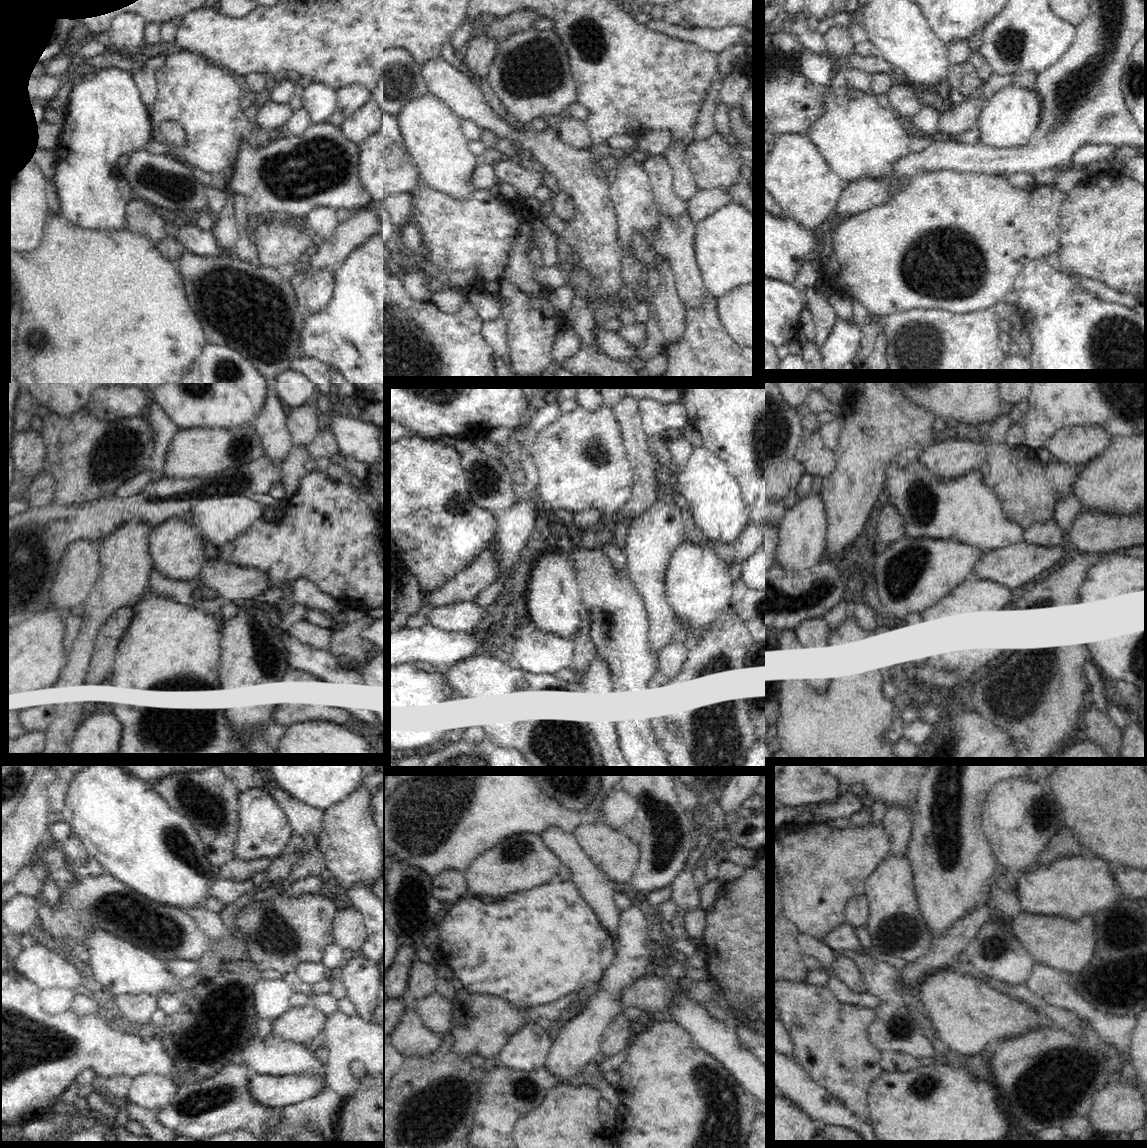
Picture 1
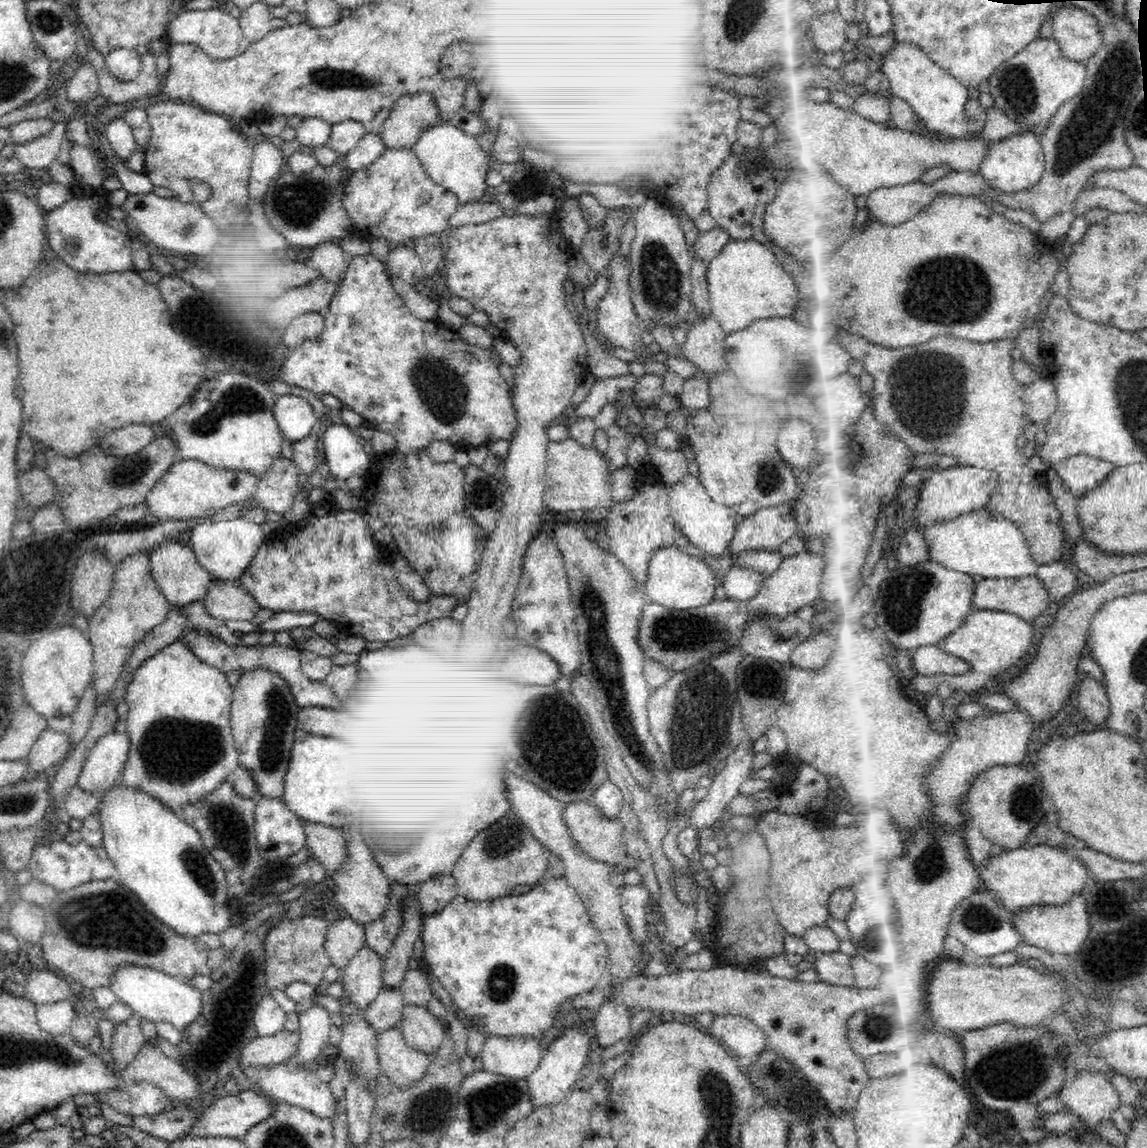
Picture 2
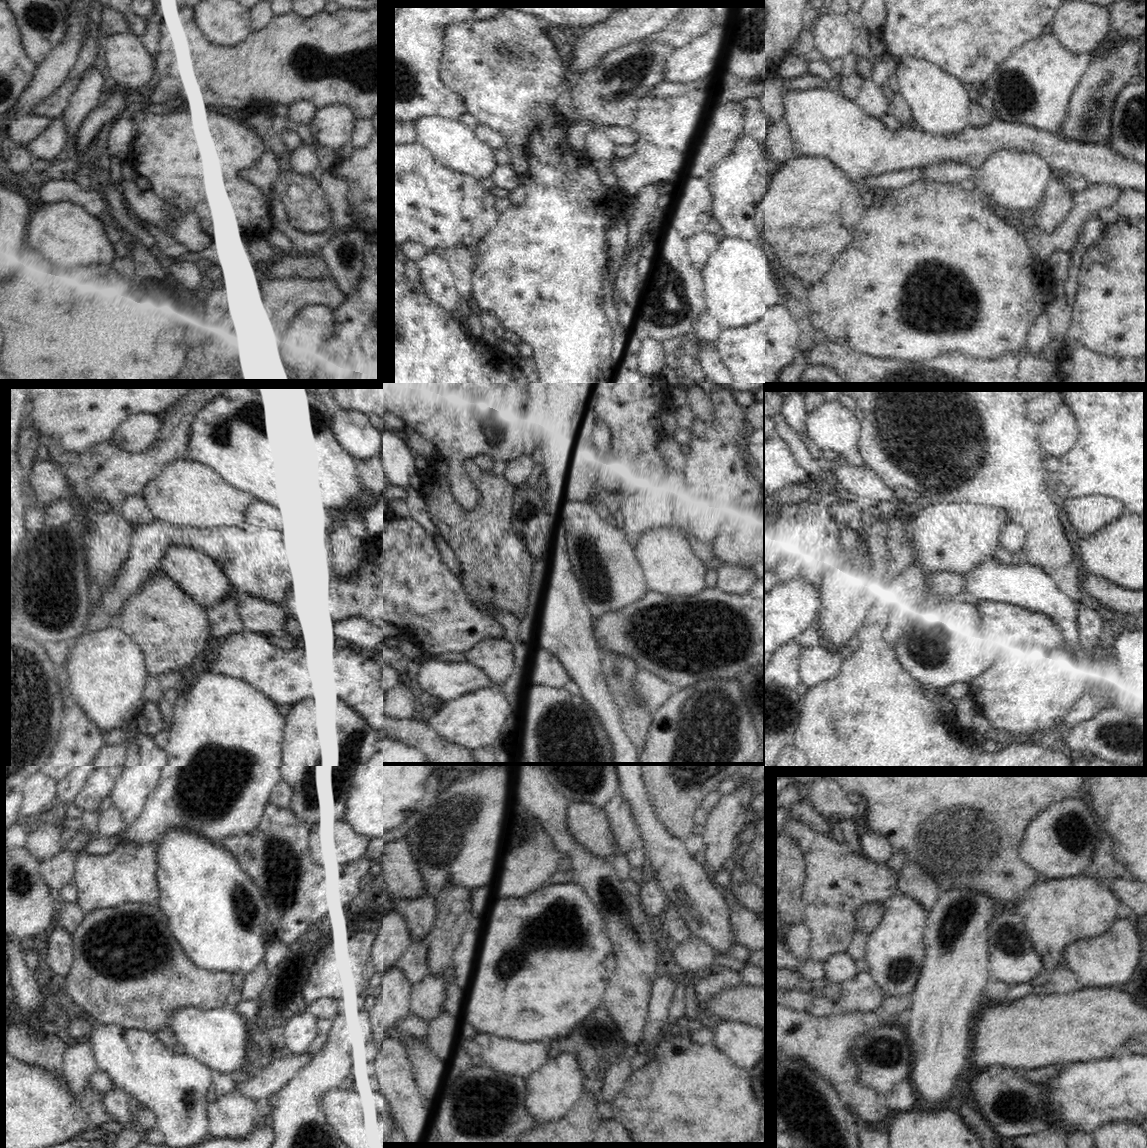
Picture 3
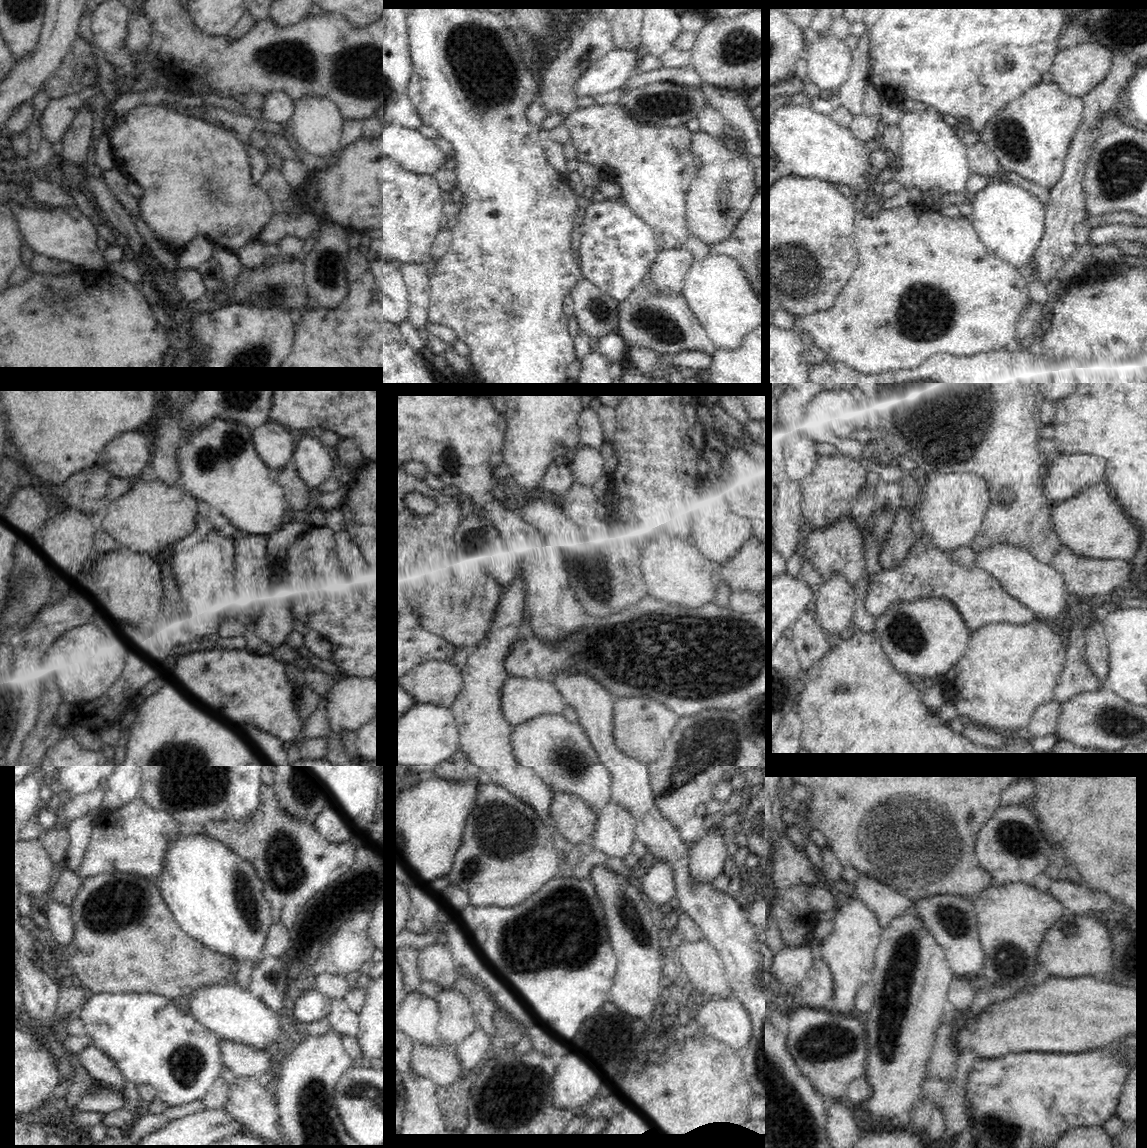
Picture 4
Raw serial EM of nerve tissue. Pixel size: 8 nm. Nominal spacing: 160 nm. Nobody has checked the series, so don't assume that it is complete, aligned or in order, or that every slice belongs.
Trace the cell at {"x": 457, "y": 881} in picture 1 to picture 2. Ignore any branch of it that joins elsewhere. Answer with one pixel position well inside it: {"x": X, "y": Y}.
{"x": 433, "y": 896}

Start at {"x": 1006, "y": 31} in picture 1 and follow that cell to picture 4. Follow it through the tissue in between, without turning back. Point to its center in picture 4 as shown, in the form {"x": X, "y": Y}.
{"x": 1031, "y": 137}

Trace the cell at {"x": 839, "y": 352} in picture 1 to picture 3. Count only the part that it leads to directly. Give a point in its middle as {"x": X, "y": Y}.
{"x": 832, "y": 427}

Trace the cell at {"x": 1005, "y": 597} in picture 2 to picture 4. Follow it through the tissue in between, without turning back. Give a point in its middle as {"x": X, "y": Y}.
{"x": 980, "y": 599}

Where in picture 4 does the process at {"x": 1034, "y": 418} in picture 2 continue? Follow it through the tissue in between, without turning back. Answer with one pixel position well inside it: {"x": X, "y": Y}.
{"x": 1059, "y": 383}

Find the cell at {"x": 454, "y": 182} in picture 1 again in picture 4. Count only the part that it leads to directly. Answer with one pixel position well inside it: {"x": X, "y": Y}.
{"x": 419, "y": 154}

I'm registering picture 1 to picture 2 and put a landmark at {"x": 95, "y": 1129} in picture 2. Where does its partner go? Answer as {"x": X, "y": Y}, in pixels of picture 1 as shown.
{"x": 98, "y": 1125}

